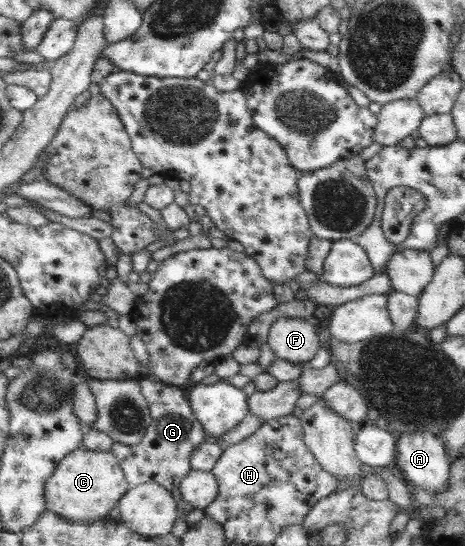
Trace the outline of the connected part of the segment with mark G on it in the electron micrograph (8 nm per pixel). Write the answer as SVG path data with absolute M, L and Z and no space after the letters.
M143 377L139 382L150 404L152 422L139 445L129 446L114 442L111 452L118 457L127 482L130 482L130 488L147 482L157 482L170 490L175 500L181 501L181 483L193 468L190 457L194 455L198 445L205 441L208 433L202 422L195 417L189 397L185 397L185 393L177 386L149 377Z

